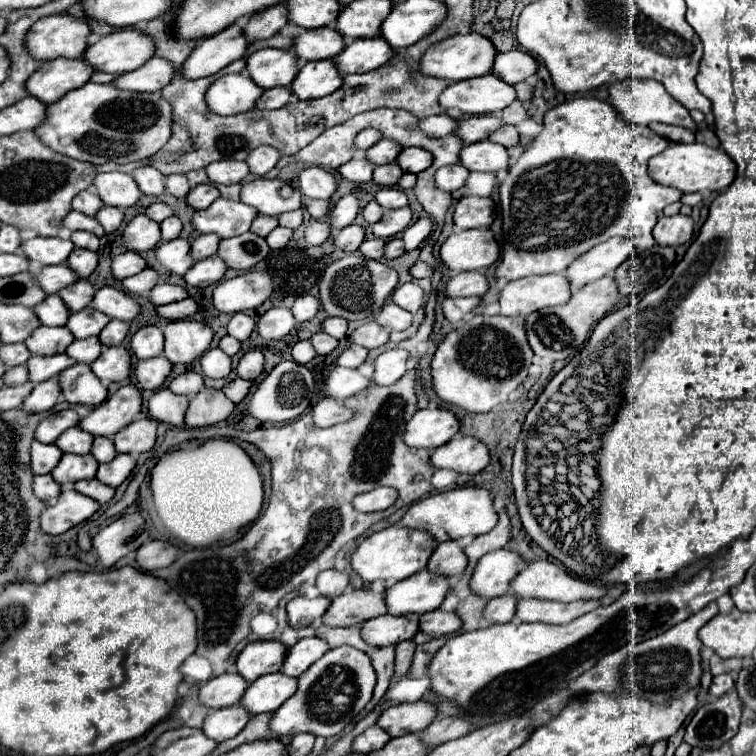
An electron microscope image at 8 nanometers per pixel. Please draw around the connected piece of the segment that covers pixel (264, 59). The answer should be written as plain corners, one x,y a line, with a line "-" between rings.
260,49
248,57
248,75
262,87
286,87
298,75
298,57
290,49

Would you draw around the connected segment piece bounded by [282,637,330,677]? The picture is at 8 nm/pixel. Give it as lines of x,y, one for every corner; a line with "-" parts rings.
318,637
302,639
294,647
288,649
288,655
286,655
286,661
282,665
282,671
286,675
290,675
290,677
300,677
328,649
330,649
330,645
324,639
318,639

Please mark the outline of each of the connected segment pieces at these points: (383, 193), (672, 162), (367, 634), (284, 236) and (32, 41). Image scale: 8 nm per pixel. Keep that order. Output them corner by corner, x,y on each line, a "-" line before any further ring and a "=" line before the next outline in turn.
384,187
376,193
376,201
384,207
384,209
400,209
400,207
406,207
408,205
408,199
406,199
406,193
402,189
396,189
396,187
=
668,143
666,151
650,159
648,173
656,183
670,185
680,189
682,193
694,193
694,191
724,191
736,177
736,163
726,155
722,149
714,149
702,143
=
380,615
380,617
368,619
362,625
362,637
366,639
366,643
376,647
396,645
400,641
414,639
414,635
418,633
418,619
420,615
406,615
406,617
=
276,227
276,229
266,237
266,241
268,241
268,245
270,245
272,249
282,249
282,247
290,241
290,237
292,237
292,231
290,231
290,229
286,229
286,227
=
68,13
38,19
26,33
26,47
34,59
48,61
56,57
82,57
86,51
90,25

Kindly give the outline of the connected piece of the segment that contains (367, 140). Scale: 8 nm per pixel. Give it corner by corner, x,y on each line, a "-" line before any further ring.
364,129
356,137
356,145
358,145
358,149
368,149
374,143
378,143
380,139
382,139
382,133
378,129

